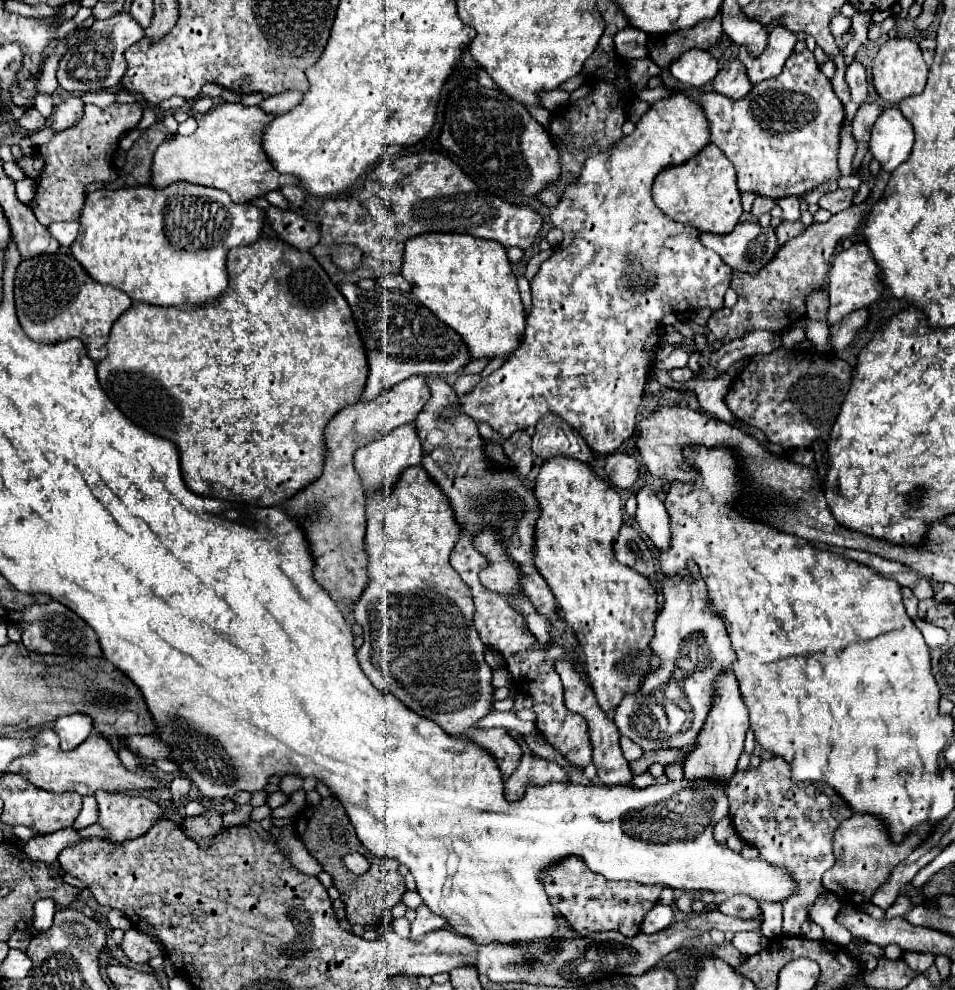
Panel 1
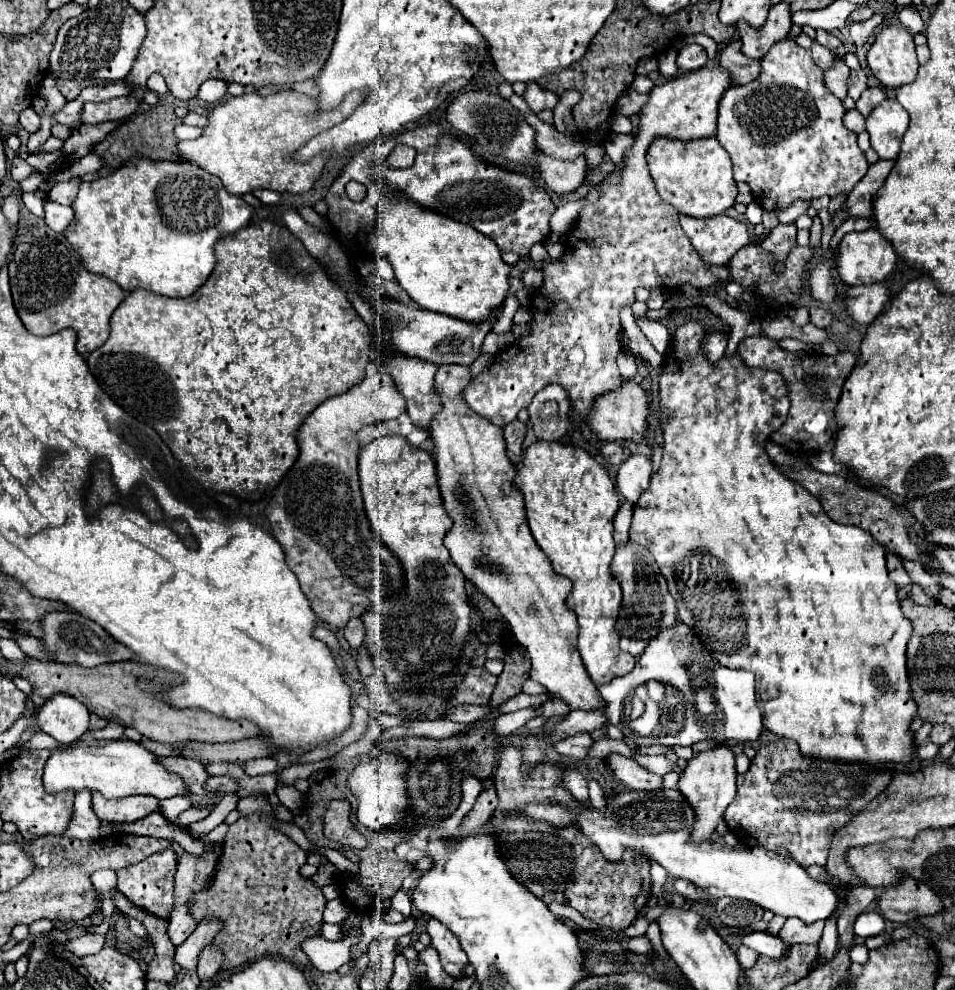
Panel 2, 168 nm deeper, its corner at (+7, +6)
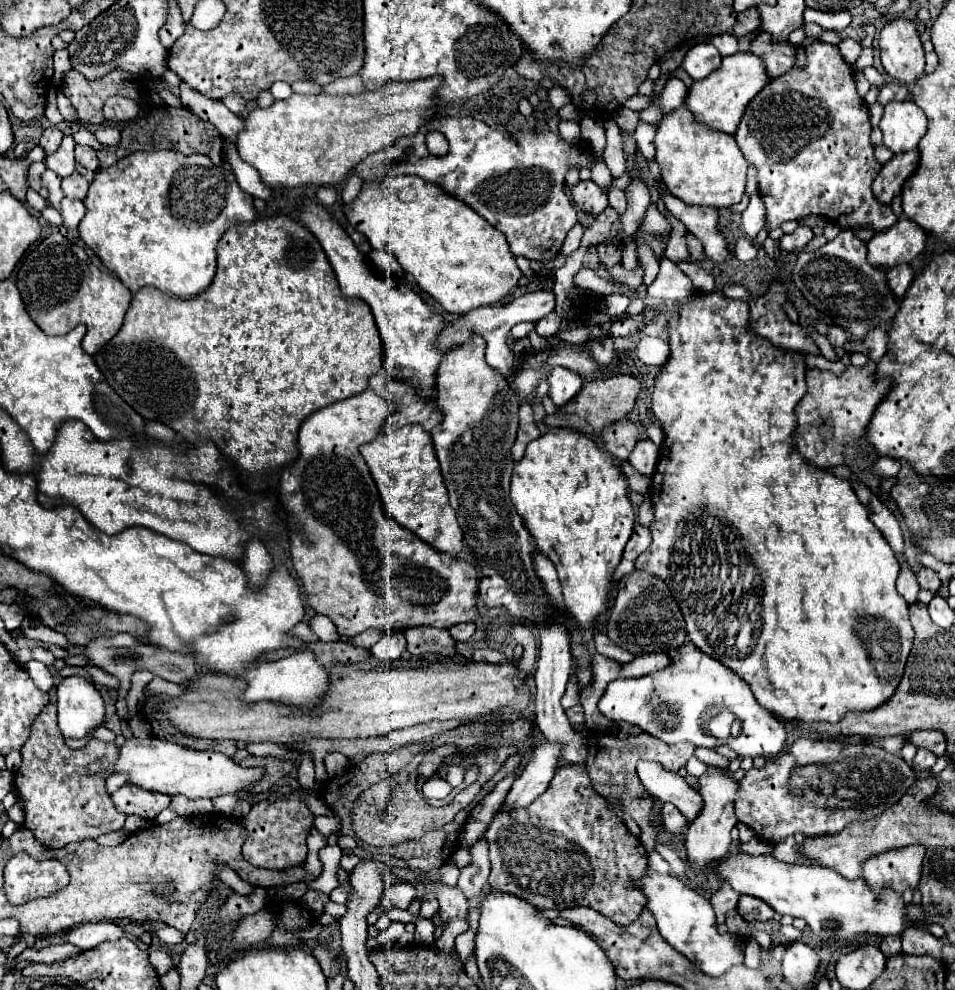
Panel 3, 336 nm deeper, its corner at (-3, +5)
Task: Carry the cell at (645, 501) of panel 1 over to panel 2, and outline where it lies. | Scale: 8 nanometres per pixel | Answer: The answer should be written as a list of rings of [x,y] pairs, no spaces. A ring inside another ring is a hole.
[[[632,454],[628,460],[622,462],[618,470],[618,492],[624,496],[628,504],[638,502],[640,494],[648,490],[652,476],[652,462],[642,454]]]

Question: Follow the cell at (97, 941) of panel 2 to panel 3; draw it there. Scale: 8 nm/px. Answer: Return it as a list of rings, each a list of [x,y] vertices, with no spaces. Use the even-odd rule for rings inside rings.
[[[58,943],[58,945],[48,945],[40,951],[36,949],[24,949],[16,959],[14,959],[14,967],[22,961],[36,961],[36,963],[52,963],[52,961],[60,961],[64,957],[74,957],[80,955],[78,947],[70,945],[70,943]]]

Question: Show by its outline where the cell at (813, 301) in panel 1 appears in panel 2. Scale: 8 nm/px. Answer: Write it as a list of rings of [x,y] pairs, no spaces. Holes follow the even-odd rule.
[[[808,308],[810,310],[810,322],[818,328],[826,328],[832,320],[832,314],[826,312],[824,308]]]

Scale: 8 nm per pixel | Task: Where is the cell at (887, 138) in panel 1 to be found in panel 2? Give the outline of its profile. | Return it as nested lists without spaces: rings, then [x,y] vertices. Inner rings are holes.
[[[886,98],[872,110],[866,118],[866,132],[870,134],[870,144],[880,158],[896,160],[908,122],[908,112],[894,98]]]

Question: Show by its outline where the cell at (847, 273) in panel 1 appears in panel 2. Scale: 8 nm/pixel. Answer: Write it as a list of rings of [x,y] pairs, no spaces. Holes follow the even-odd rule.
[[[876,228],[864,230],[864,232],[850,232],[842,238],[838,250],[836,250],[836,272],[838,280],[844,286],[862,286],[862,284],[876,284],[884,282],[886,276],[896,266],[896,254],[886,238],[876,232]]]

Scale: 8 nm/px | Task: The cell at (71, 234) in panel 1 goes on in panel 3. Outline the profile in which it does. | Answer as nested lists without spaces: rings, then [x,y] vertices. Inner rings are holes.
[[[64,197],[62,199],[62,209],[60,215],[64,217],[64,227],[68,229],[76,229],[78,223],[84,217],[84,203],[80,199],[72,199],[72,197]]]

